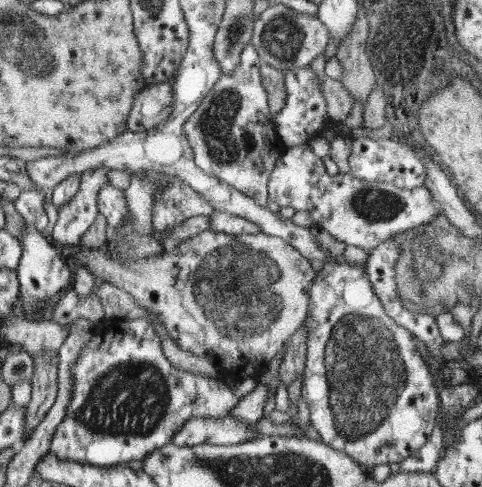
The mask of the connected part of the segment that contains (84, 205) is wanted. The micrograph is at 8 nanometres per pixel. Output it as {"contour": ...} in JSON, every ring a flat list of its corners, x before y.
{"contour":[[104,165,81,174,79,192,71,202,57,209,58,220,53,229,47,231,57,246,74,246,82,243,84,234,94,226,99,216,99,192,108,184,110,169]]}

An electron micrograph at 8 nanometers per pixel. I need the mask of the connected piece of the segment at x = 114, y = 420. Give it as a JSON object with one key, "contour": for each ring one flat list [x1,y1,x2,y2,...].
{"contour":[[104,318,95,323,93,333,90,342,80,350,72,370,72,402,68,404,65,420,56,428,49,447,48,454,62,461,102,468,142,461,152,452,171,443,188,420,196,417,228,417,240,404,240,399,254,391,258,384,254,378,234,383,225,378,216,380,174,368,162,352,160,338,144,318,127,321]]}

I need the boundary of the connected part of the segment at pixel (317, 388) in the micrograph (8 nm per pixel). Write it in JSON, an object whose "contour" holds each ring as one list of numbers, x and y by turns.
{"contour":[[342,261,337,266,333,262,325,262,322,269,314,277,312,285,310,285,310,304,308,305,305,322,306,330,308,330,308,339,306,339,307,361,303,372,301,396,304,398,304,402,308,404,311,426,316,430,323,444,348,456,353,462,366,470,378,465,400,463,402,460,413,456,428,441,437,425,441,414,440,395,438,387,436,387,436,381,434,381,434,375,432,375,428,364,416,349,414,335,408,329,394,322,384,310,384,305,374,292,372,283,368,274,366,274,366,262,348,263]]}

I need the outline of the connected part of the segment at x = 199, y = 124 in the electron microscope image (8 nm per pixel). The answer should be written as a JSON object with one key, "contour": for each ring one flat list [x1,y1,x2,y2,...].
{"contour":[[251,44,244,47,237,70,231,76,219,77,216,88,203,98,198,110,183,124,183,131,195,153,195,163,206,174,232,185,266,207,270,200,271,175,287,150,272,124,270,98,260,80,261,70,258,49]]}

